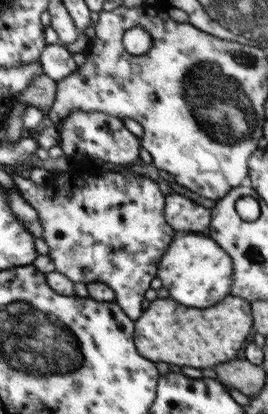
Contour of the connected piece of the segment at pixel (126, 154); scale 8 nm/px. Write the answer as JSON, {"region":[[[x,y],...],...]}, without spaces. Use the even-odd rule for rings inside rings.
{"region":[[[71,112],[67,118],[58,123],[60,143],[63,152],[67,148],[95,156],[110,165],[109,169],[129,170],[139,156],[139,138],[125,127],[123,120],[117,116],[109,116],[105,112]]]}

